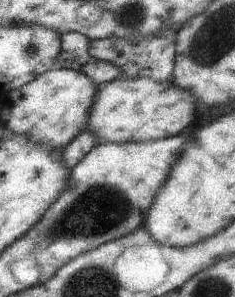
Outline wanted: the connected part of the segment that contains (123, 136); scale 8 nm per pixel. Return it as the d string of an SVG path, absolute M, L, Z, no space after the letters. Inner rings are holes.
M119 77L107 84L101 84L94 97L88 130L100 142L128 143L128 141L156 141L162 137L178 135L188 128L196 115L198 99L188 91L169 81L154 81L150 77Z

